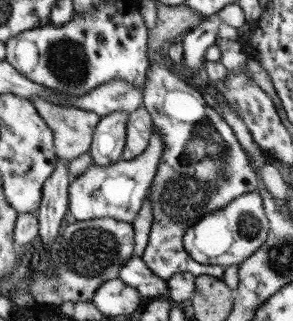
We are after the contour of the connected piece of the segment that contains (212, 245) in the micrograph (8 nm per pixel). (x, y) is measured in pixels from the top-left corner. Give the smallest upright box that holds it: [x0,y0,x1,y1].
[183,191,269,266]

